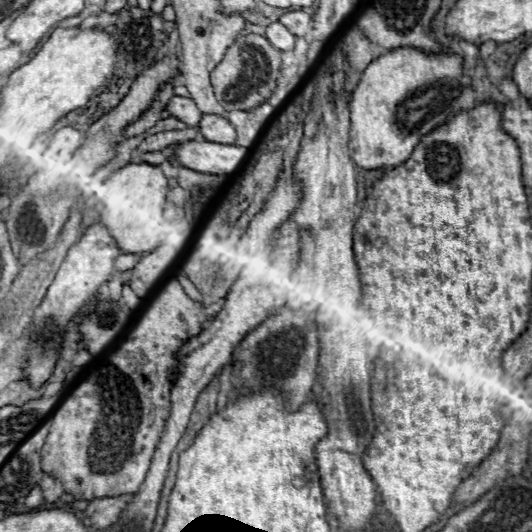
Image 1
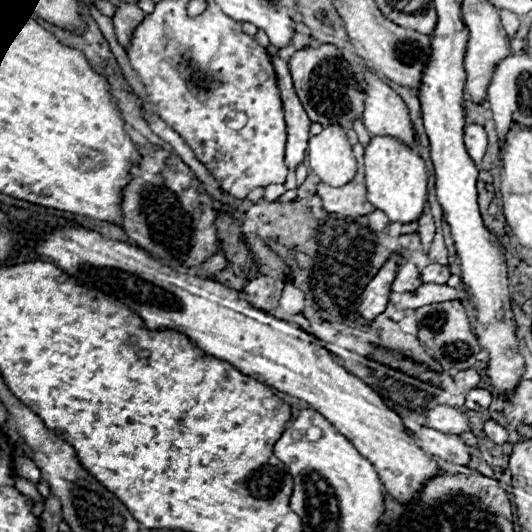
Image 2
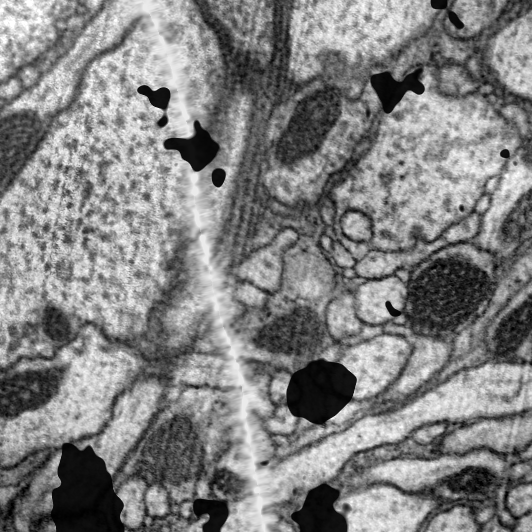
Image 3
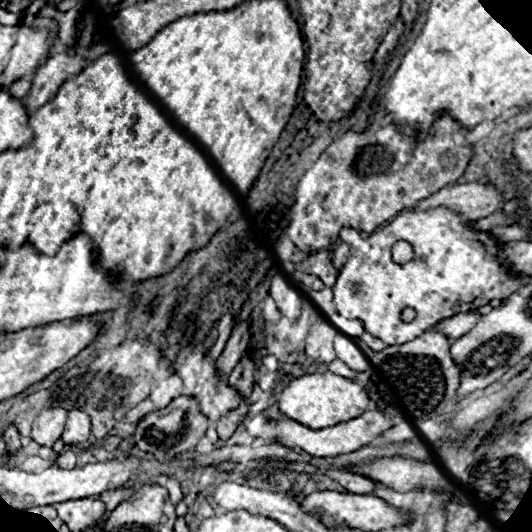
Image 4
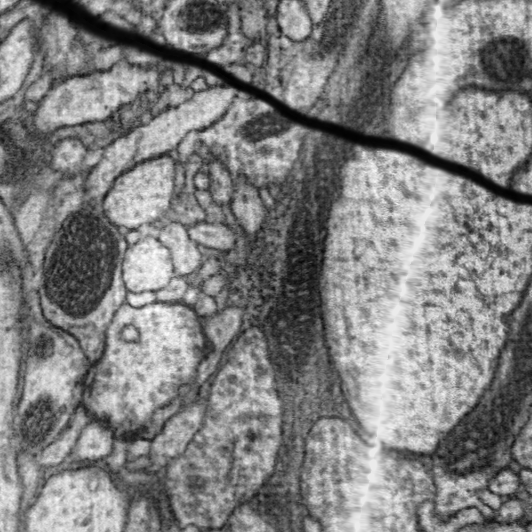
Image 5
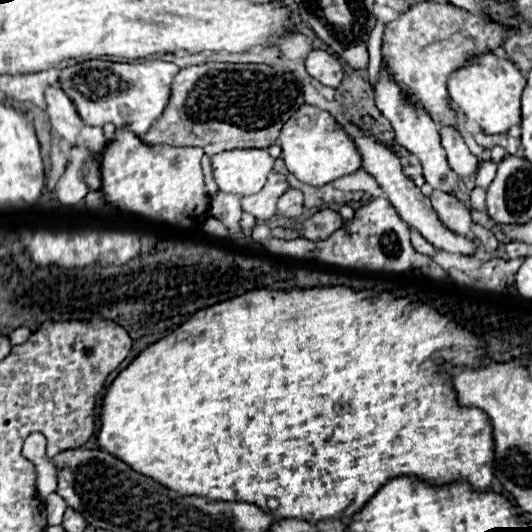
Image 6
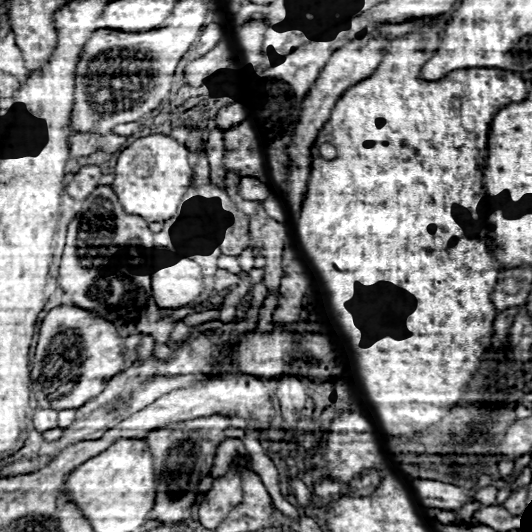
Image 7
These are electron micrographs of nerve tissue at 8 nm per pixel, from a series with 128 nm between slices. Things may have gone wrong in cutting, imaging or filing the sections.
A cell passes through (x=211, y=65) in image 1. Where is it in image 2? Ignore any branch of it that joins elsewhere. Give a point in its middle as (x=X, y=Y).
(x=430, y=293)

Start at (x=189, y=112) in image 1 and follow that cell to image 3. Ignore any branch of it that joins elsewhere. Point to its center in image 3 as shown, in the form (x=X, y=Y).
(x=283, y=422)

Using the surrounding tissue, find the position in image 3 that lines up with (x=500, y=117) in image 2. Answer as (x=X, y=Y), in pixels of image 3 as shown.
(x=457, y=457)

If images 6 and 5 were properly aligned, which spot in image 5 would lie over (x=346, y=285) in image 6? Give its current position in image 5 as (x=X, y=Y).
(x=322, y=189)

